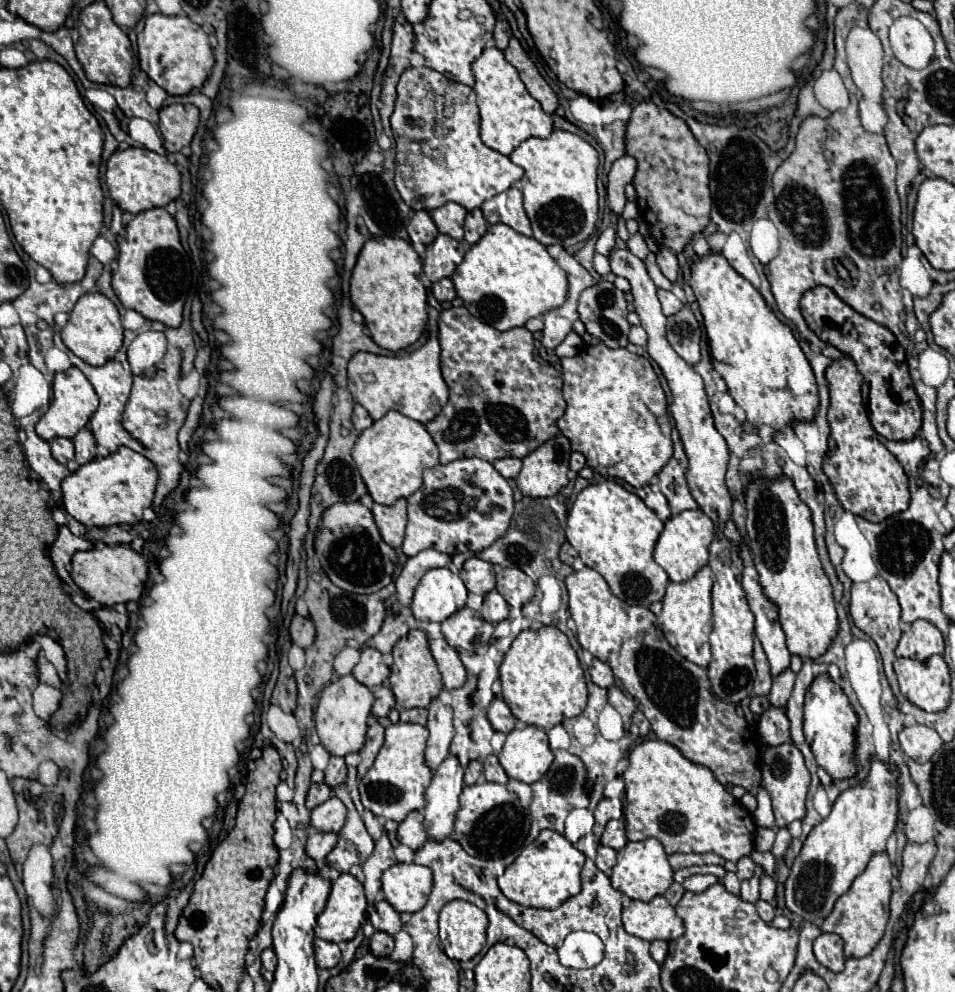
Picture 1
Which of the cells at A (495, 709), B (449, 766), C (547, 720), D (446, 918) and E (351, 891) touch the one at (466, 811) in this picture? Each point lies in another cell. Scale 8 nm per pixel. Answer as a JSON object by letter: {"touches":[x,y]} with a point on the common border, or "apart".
{"A":"apart","B":{"touches":[458,811]},"C":"apart","D":"apart","E":"apart"}

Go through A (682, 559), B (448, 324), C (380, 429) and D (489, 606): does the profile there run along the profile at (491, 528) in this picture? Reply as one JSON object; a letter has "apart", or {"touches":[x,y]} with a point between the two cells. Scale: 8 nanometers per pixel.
{"A":"apart","B":{"touches":[466,457]},"C":{"touches":[422,479]},"D":"apart"}

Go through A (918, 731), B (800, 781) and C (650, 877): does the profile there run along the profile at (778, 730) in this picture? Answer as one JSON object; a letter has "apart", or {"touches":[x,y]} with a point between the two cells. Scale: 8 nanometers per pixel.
{"A":"apart","B":{"touches":[777,745]},"C":"apart"}

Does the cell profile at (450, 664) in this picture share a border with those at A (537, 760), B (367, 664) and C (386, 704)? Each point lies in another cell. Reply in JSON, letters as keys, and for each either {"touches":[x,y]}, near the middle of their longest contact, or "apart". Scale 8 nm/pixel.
{"A":"apart","B":"apart","C":"apart"}

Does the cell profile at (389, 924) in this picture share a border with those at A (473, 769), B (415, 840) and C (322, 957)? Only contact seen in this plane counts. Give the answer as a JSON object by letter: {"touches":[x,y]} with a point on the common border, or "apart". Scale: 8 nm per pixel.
{"A":"apart","B":"apart","C":"apart"}

